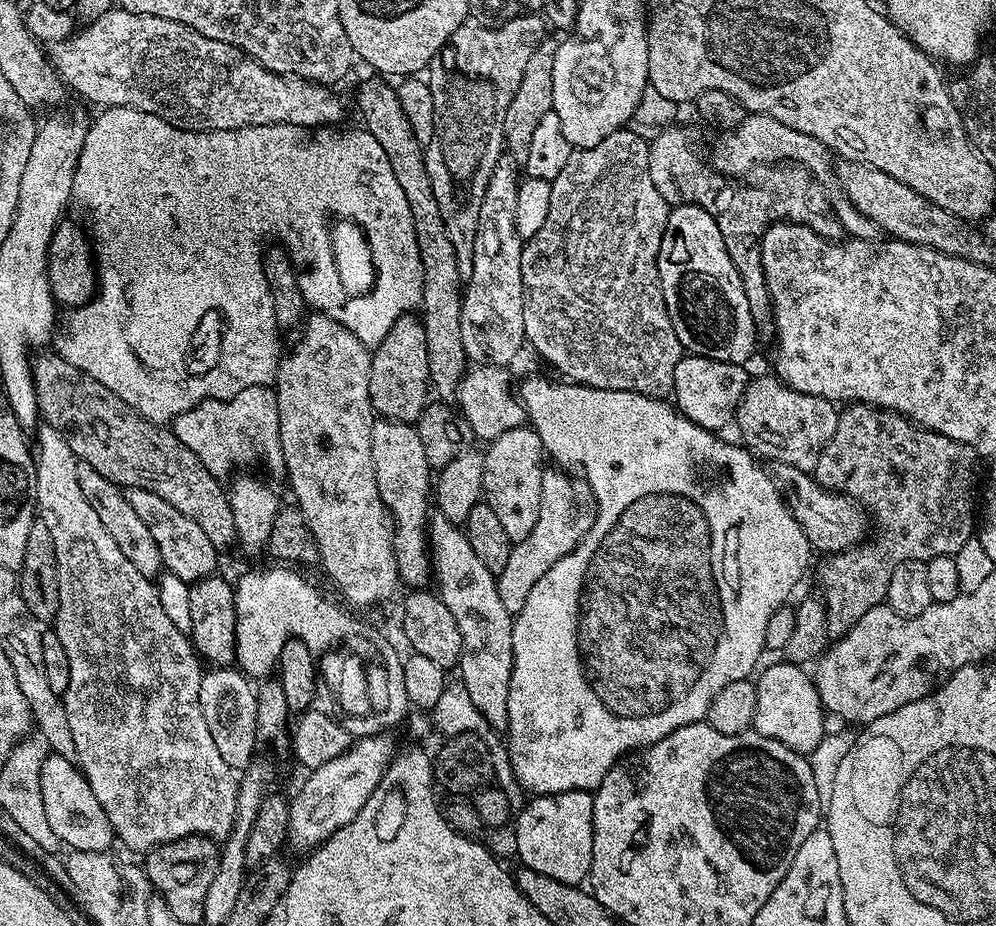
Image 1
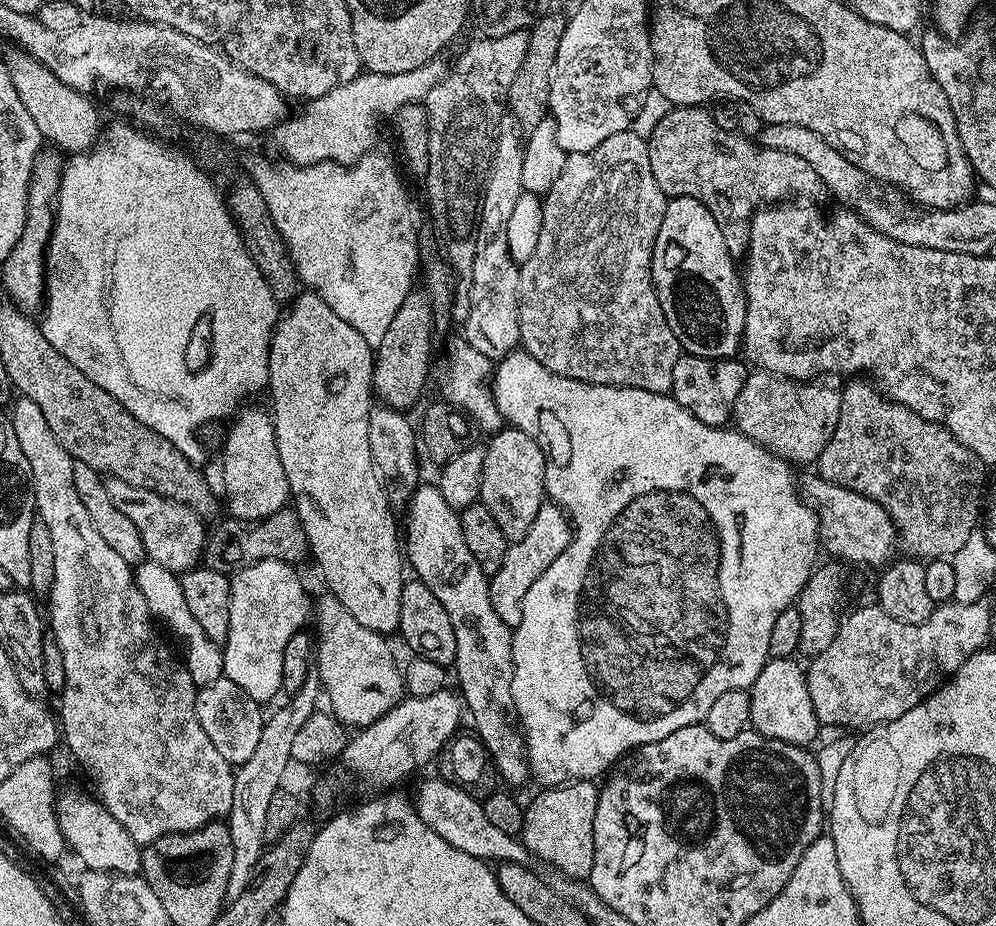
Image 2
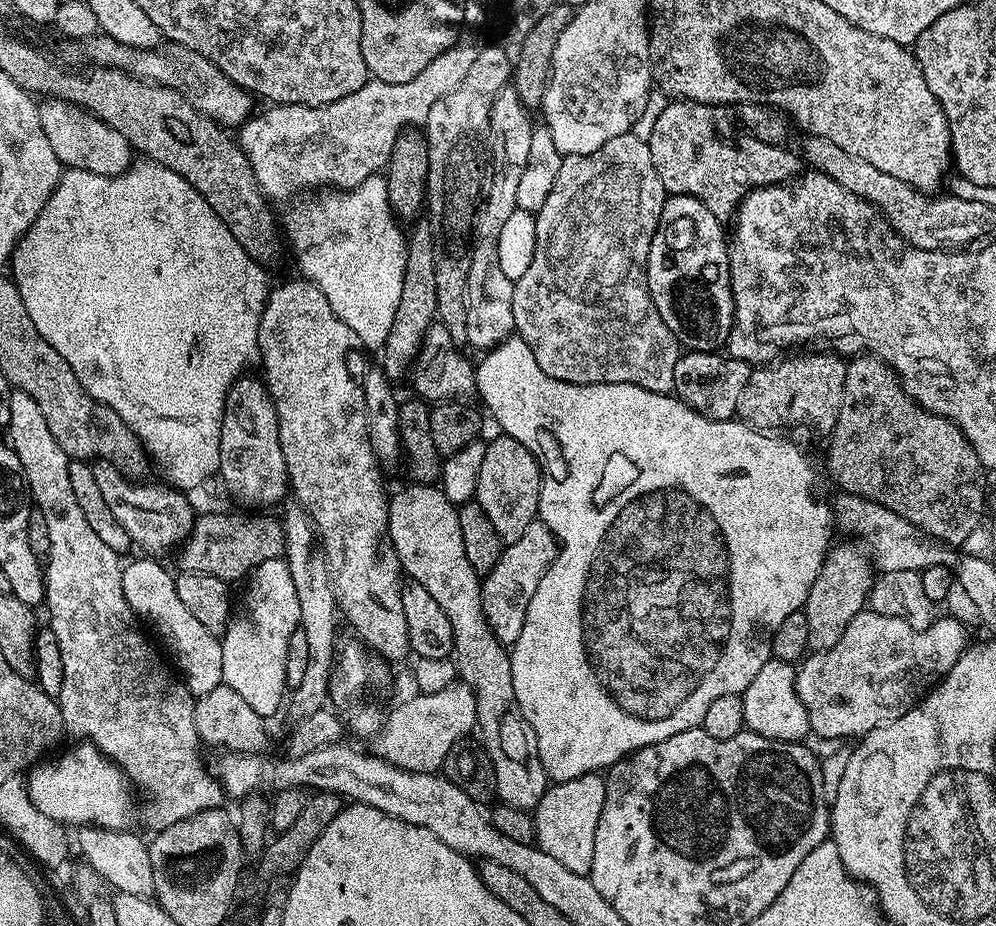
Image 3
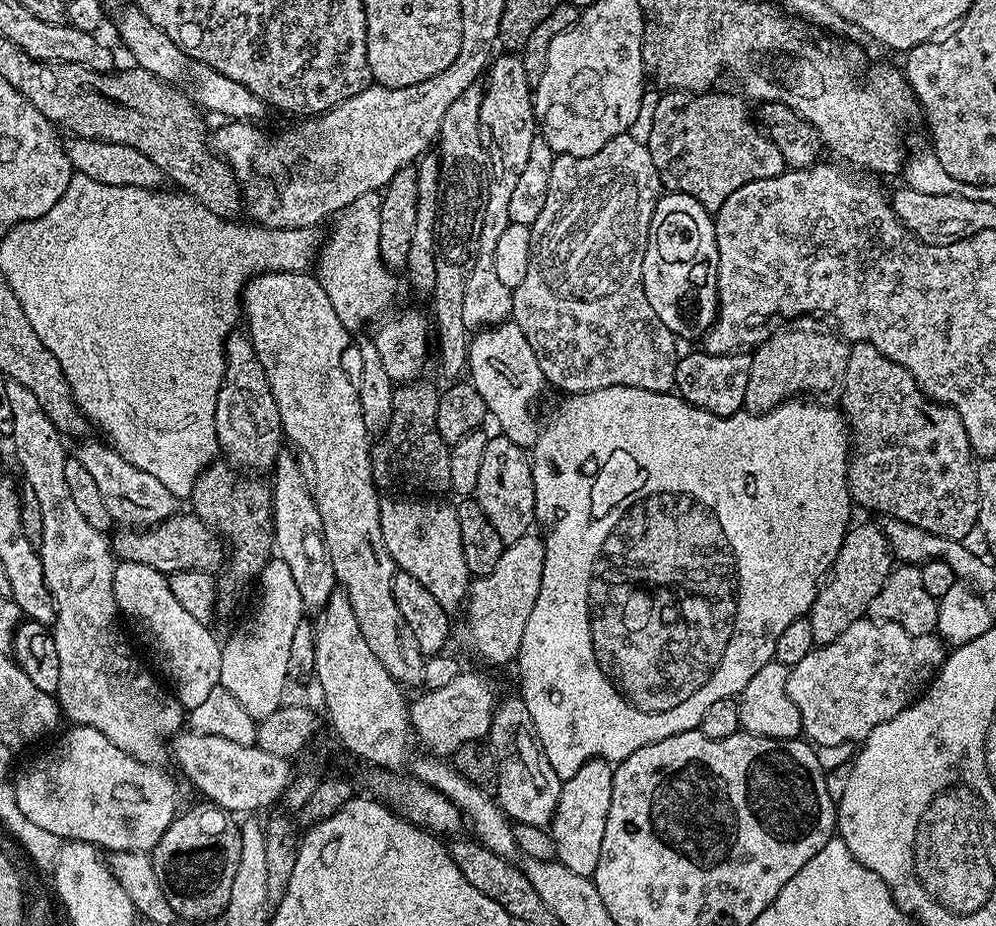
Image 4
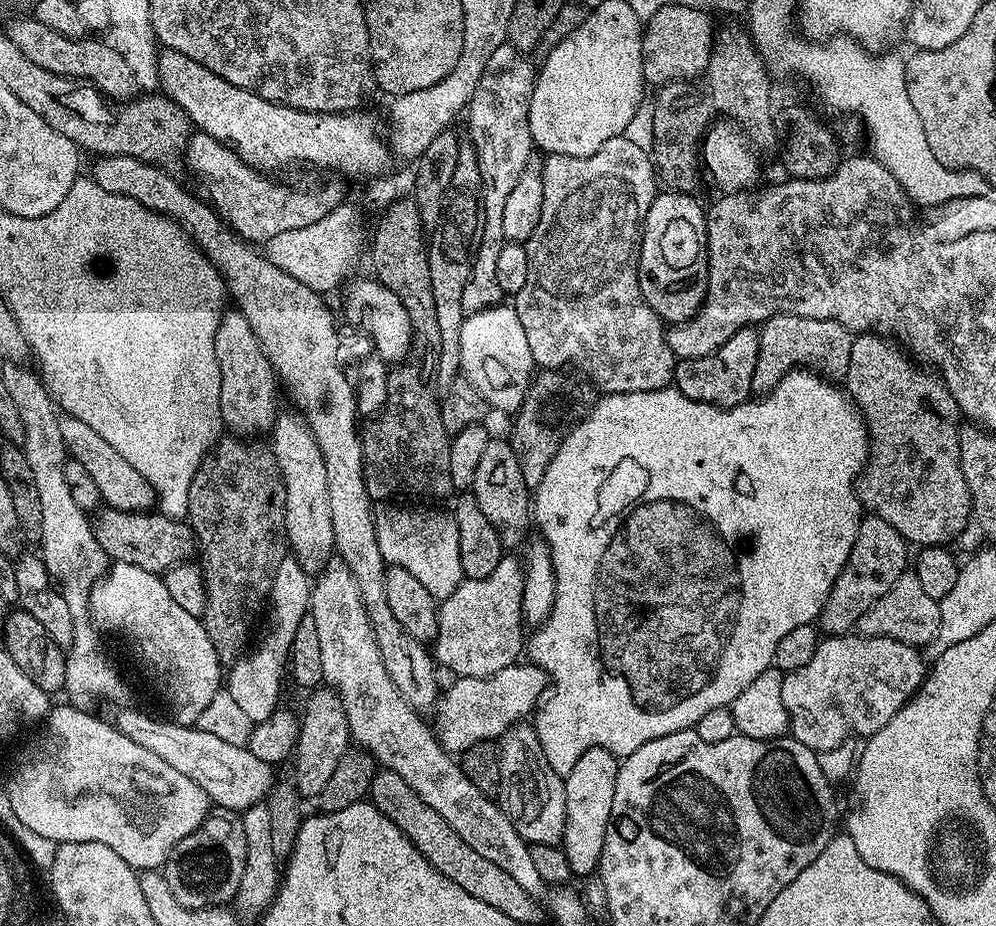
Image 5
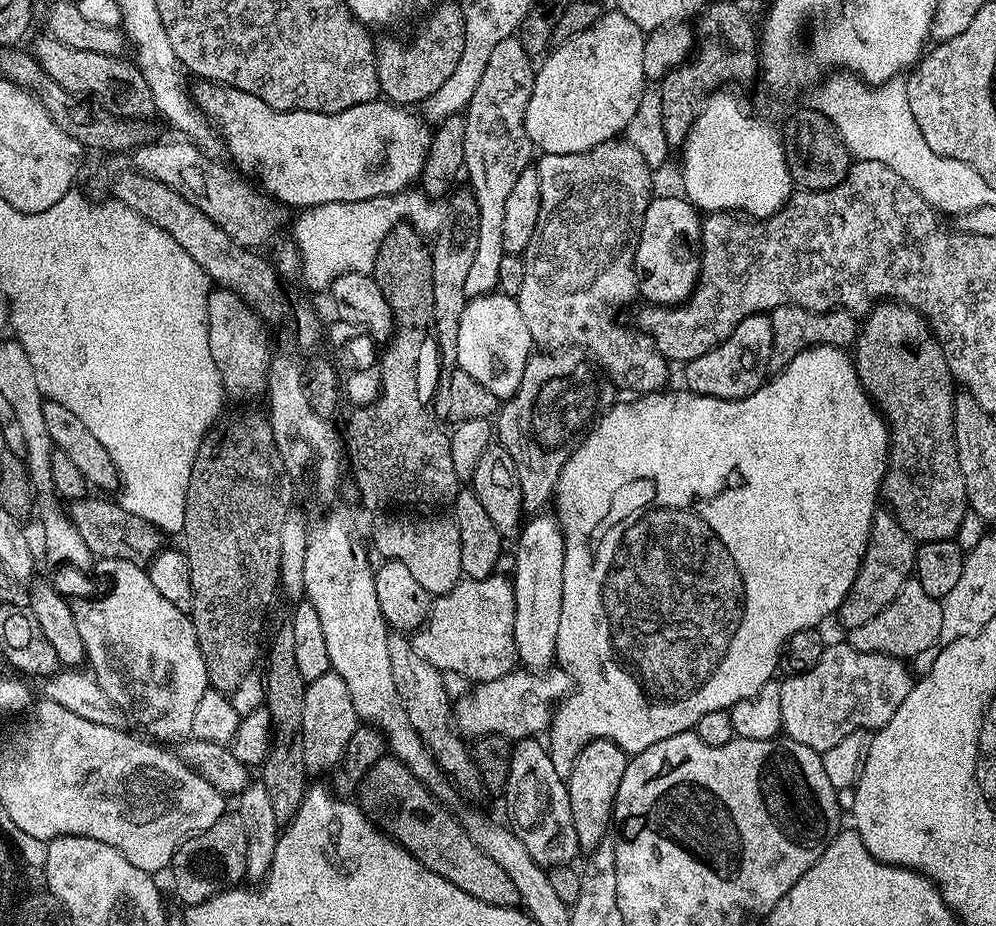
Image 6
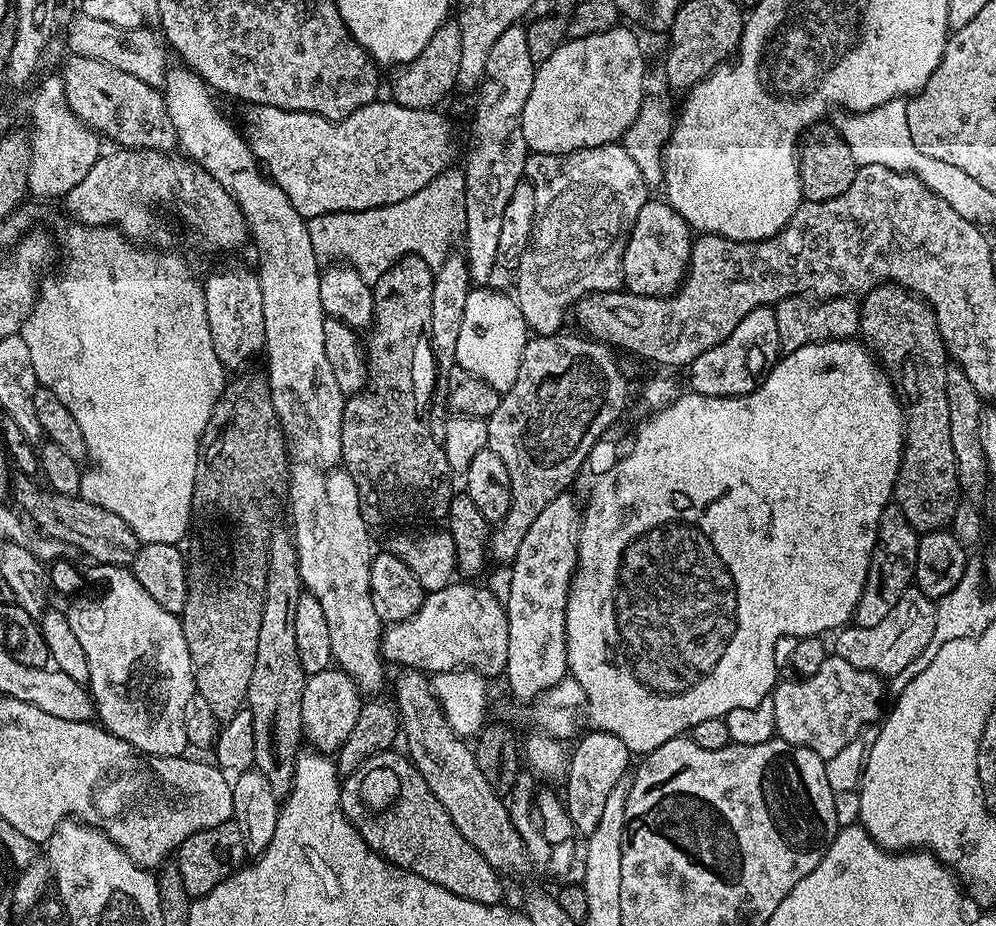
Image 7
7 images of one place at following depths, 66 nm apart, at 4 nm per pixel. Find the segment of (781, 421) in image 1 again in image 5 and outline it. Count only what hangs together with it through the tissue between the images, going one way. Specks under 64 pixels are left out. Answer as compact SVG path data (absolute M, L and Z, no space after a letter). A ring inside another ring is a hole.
M780 312L765 320L759 329L758 366L754 368L753 393L767 394L786 378L786 374L803 369L805 366L821 364L823 375L833 382L843 381L850 366L850 346L854 339L837 320L819 320Z

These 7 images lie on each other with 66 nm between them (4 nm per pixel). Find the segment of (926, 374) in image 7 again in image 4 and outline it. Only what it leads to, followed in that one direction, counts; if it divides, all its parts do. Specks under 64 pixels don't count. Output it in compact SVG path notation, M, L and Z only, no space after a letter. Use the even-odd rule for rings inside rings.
M861 340L850 347L846 378L838 397L842 415L850 429L848 492L854 498L868 496L872 504L884 504L888 518L918 518L924 526L934 526L948 539L962 540L976 526L978 518L977 461L962 418L954 408L924 395L910 370L898 366L882 350Z

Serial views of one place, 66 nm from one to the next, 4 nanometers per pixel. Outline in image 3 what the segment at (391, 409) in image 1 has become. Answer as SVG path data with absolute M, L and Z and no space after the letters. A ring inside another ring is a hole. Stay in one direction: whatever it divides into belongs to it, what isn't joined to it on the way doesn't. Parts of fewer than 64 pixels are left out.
M427 219L415 221L416 229L407 237L408 253L406 254L406 274L402 278L402 298L398 302L398 310L394 314L394 326L390 326L390 334L382 349L384 361L382 367L389 380L399 382L409 375L416 356L420 353L420 345L424 336L437 319L438 290L434 278L434 242L432 241L432 225Z

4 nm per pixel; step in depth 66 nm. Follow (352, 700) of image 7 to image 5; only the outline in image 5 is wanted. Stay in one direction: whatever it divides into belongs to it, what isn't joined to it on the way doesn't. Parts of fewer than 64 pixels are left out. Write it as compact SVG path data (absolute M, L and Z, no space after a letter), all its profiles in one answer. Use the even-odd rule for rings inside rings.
M322 686L309 693L304 714L300 716L299 738L294 749L294 776L292 782L297 792L303 798L315 799L327 779L334 774L334 769L345 753L349 751L351 736L346 722L345 708L341 704L340 696L330 688Z

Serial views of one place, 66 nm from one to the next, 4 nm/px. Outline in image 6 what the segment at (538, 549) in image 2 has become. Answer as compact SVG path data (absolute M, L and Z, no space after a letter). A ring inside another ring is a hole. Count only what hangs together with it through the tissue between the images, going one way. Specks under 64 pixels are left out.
M493 574L485 580L461 579L446 594L435 597L428 619L411 637L414 650L430 662L439 672L453 671L465 681L485 684L494 678L502 678L517 667L516 643L514 642L514 590L507 575Z

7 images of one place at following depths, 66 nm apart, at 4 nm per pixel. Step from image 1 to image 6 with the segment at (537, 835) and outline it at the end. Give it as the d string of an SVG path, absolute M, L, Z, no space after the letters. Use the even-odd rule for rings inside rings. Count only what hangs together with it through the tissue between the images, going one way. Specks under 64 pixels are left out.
M592 740L578 754L570 774L566 778L570 794L570 814L574 814L574 830L578 830L578 842L585 853L590 854L605 840L613 827L612 808L616 805L618 785L626 774L629 753L609 740Z

